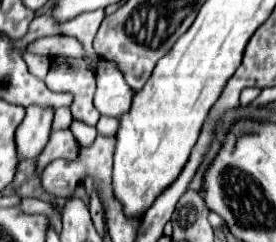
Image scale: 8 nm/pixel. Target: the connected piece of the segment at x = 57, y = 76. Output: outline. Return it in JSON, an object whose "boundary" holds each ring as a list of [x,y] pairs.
{"boundary":[[[60,58],[61,62],[52,67],[44,79],[46,86],[55,92],[71,92],[75,98],[75,104],[71,108],[73,118],[95,126],[101,118],[93,104],[97,90],[95,74],[87,68],[85,60],[73,60],[71,64],[67,64],[65,58]]]}

